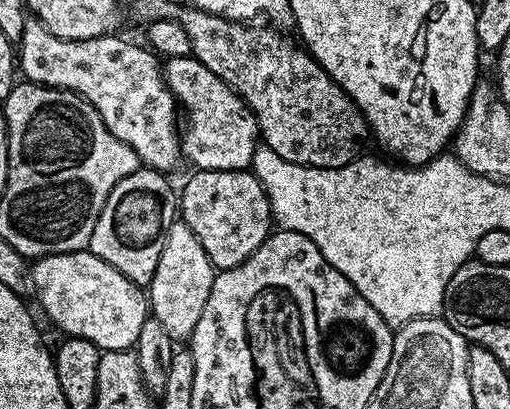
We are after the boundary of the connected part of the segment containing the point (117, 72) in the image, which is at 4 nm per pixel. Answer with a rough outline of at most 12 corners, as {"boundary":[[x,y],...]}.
{"boundary":[[29,17],[27,81],[81,94],[145,167],[182,162],[157,55]]}

